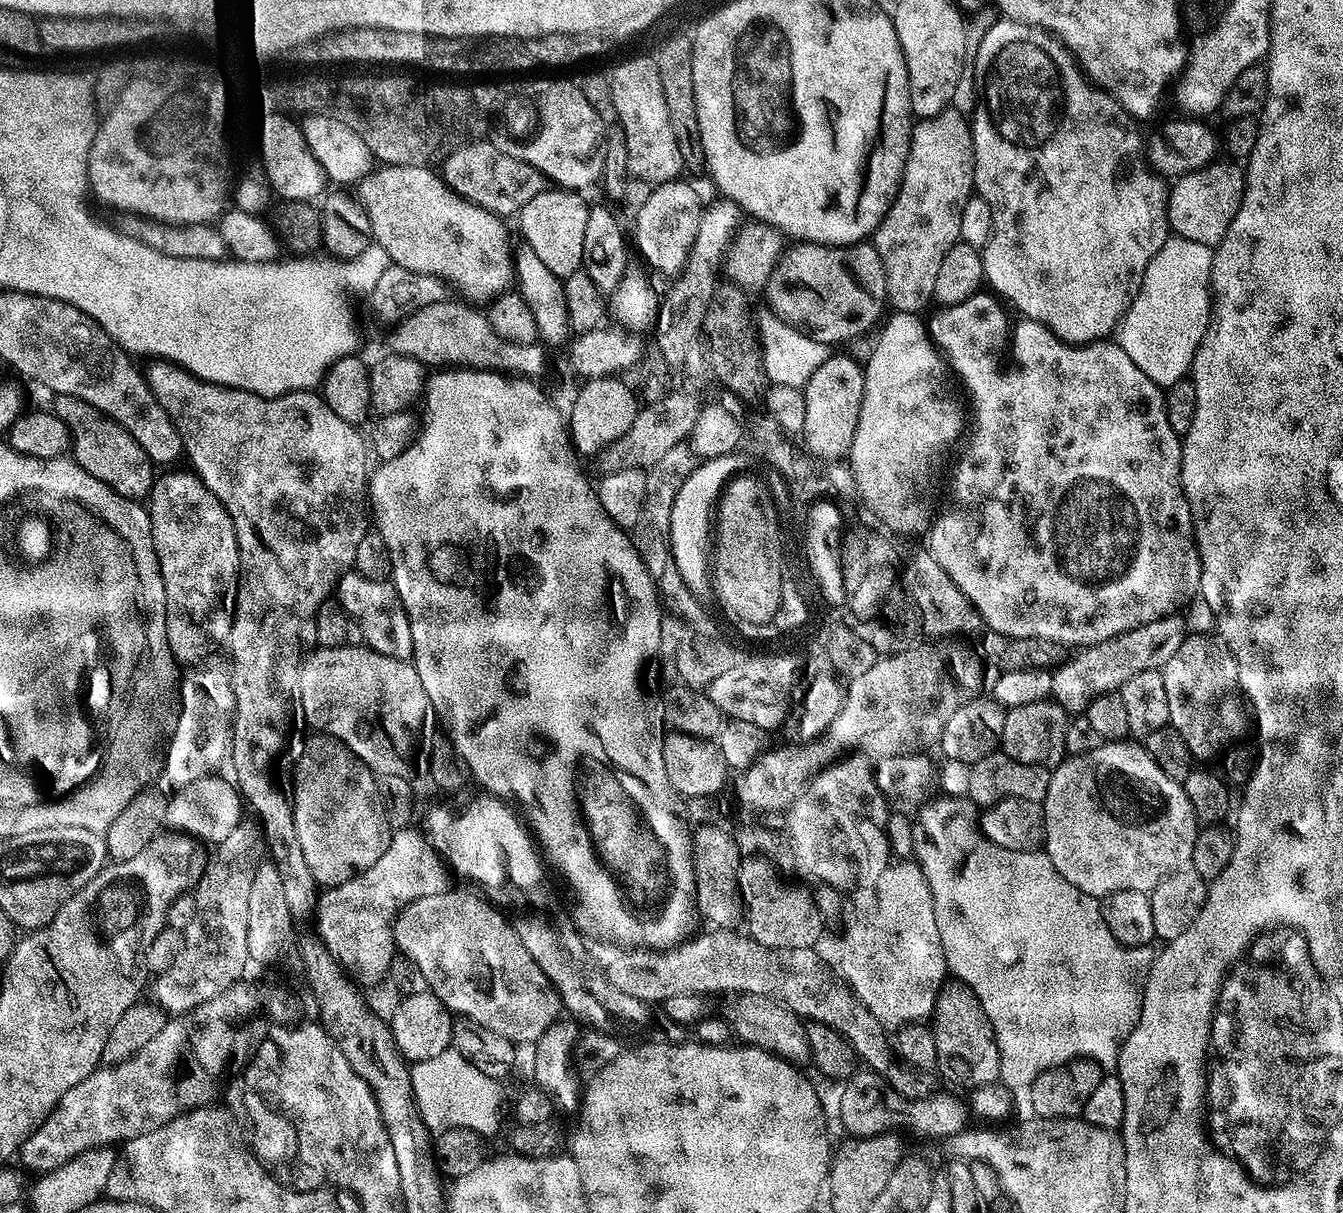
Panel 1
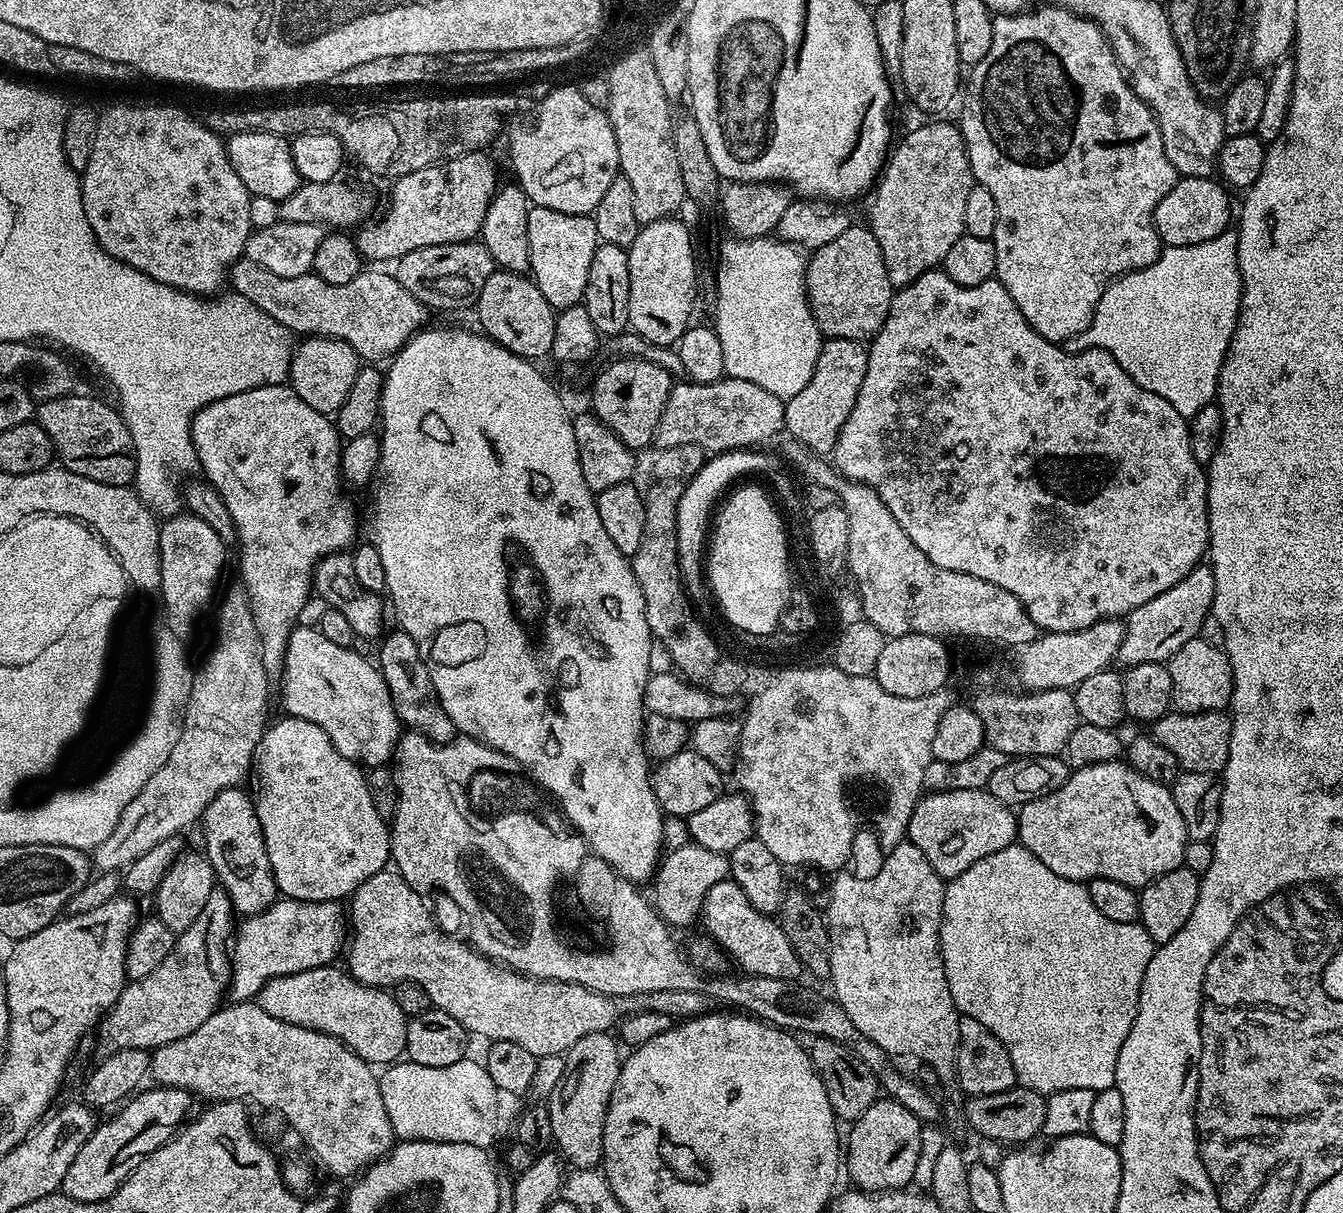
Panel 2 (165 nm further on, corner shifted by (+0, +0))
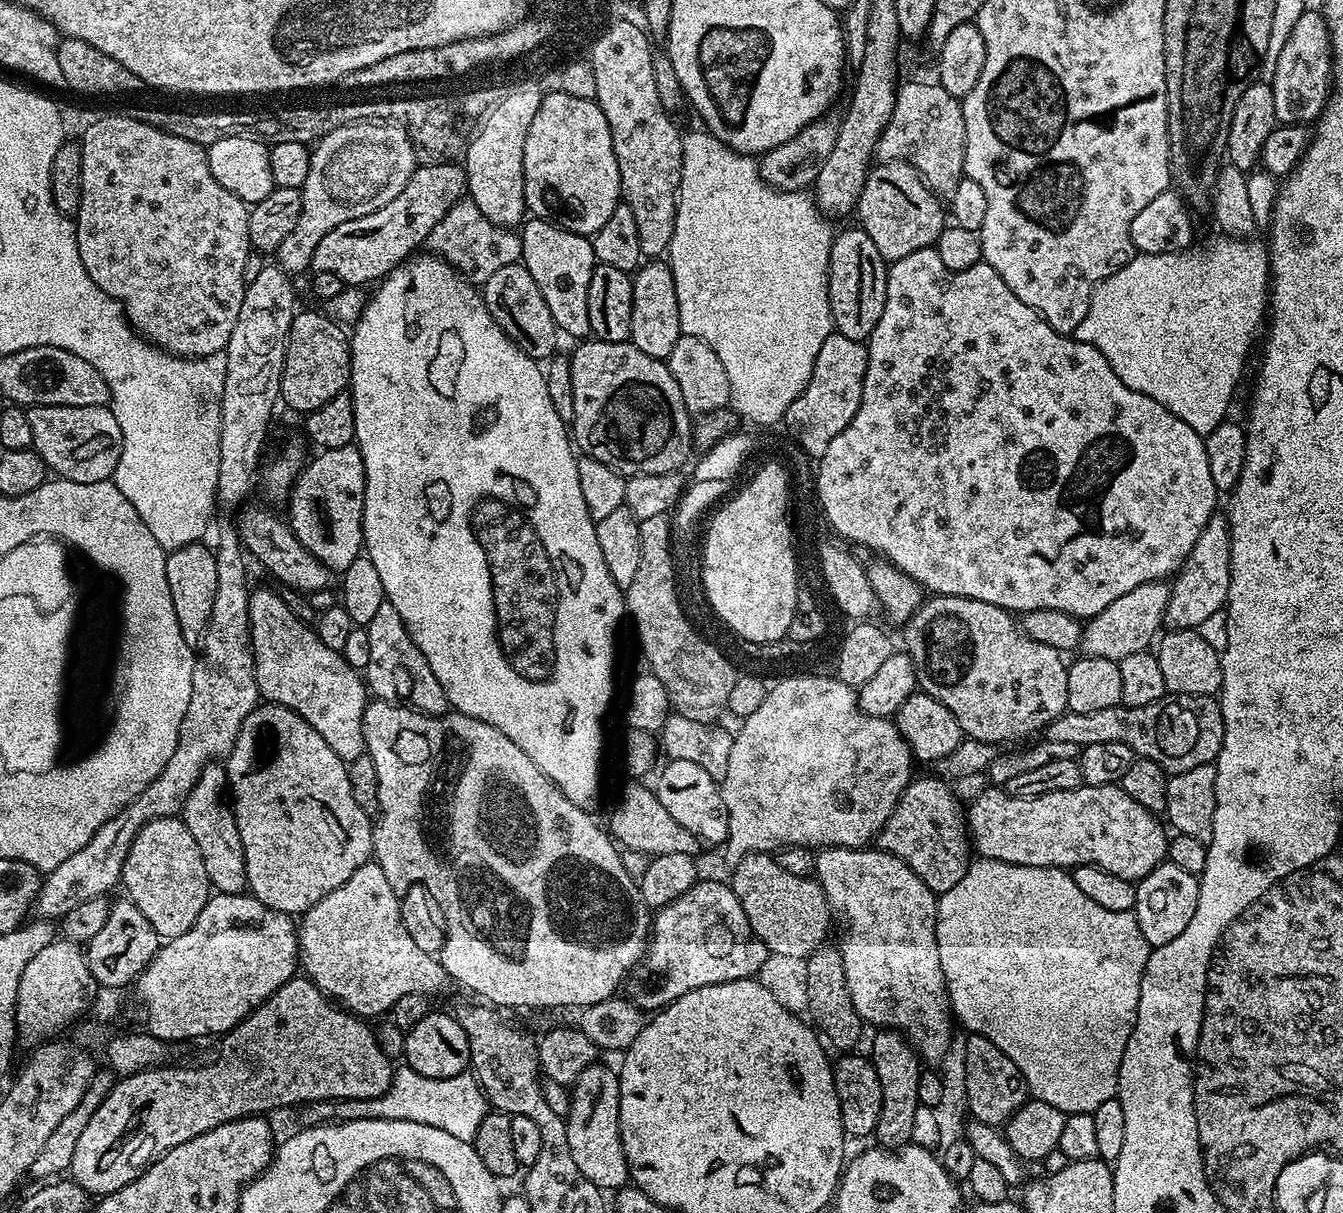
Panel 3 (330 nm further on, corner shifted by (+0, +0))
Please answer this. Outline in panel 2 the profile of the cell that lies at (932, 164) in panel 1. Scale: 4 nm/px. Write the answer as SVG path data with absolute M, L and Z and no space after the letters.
M955 123L952 124L924 124L921 128L916 128L913 132L908 132L904 137L891 149L890 155L887 157L886 163L874 185L874 191L871 193L872 205L868 208L867 227L871 228L874 238L878 242L878 246L882 250L882 258L886 262L886 274L890 278L893 289L899 290L905 288L910 282L918 279L923 272L930 272L939 269L943 265L946 253L949 252L950 246L954 246L954 242L958 242L958 238L965 235L964 223L964 207L966 207L966 198L970 195L970 190L974 183L972 179L972 167L968 161L968 151L964 145L964 135L960 133L959 127Z

